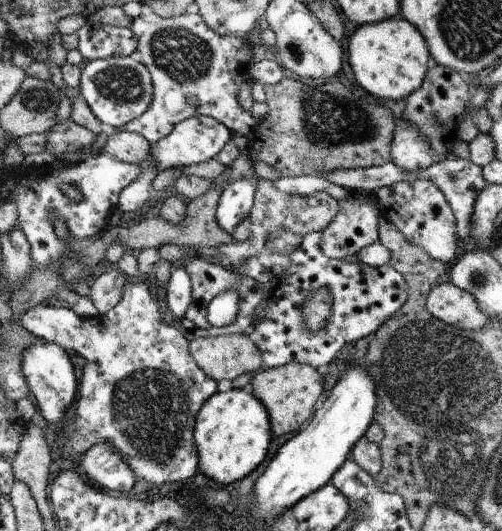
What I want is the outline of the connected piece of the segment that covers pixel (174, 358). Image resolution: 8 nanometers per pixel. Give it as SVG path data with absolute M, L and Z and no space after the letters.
M145 281L129 283L124 297L105 315L90 318L77 316L73 310L39 303L19 315L19 323L29 333L56 343L85 359L81 377L81 395L71 419L55 429L56 448L61 451L65 465L77 464L89 449L97 443L113 443L128 461L138 479L151 486L175 483L191 479L199 470L199 456L193 439L198 411L209 397L217 393L217 382L197 367L189 353L189 335L183 335L175 327L163 321L159 305L145 285Z

